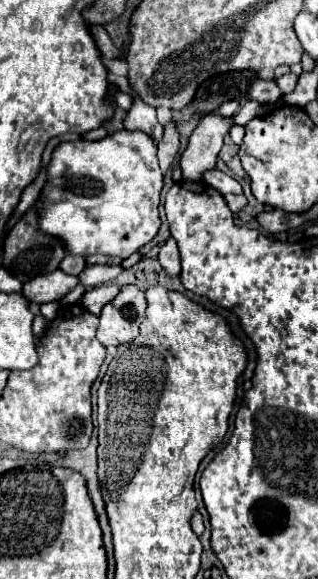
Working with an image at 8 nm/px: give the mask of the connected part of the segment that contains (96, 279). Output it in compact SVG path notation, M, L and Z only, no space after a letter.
M89 265L89 267L79 275L79 281L81 281L87 289L91 289L91 287L97 287L97 285L111 283L121 271L123 271L121 265Z

